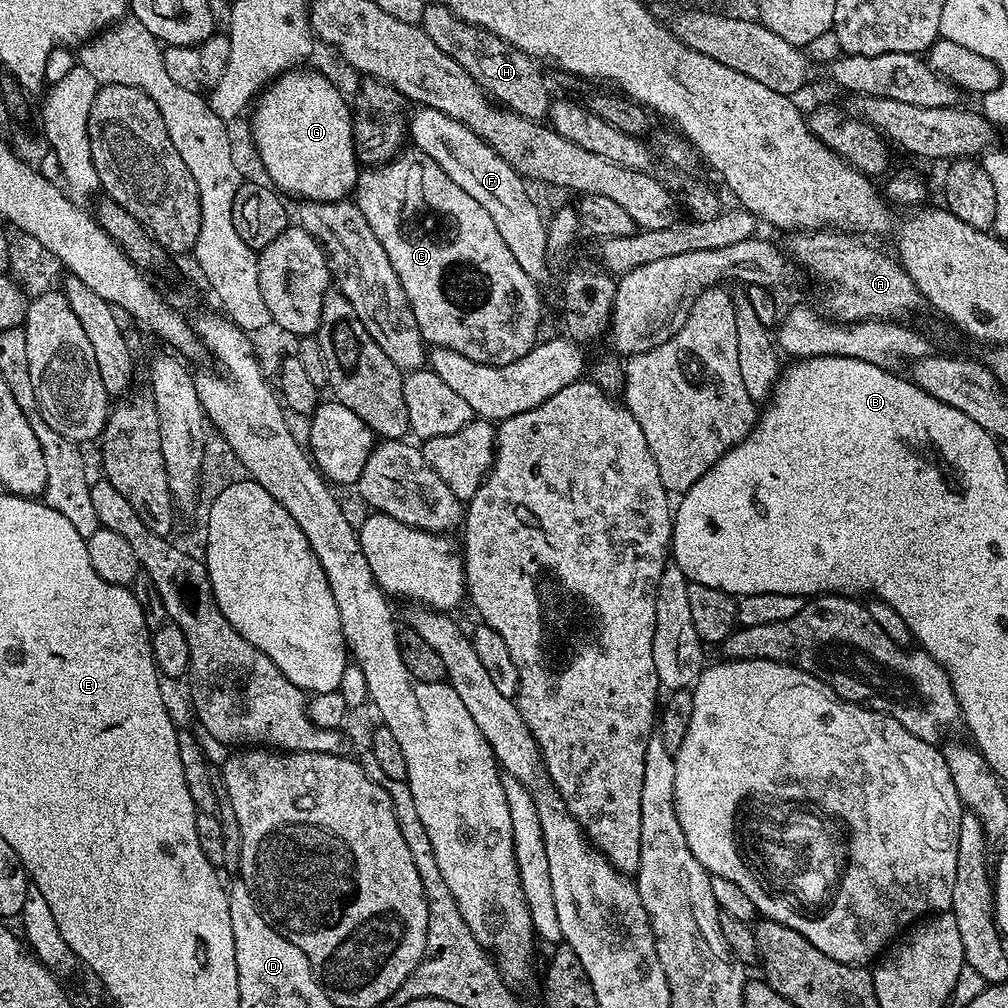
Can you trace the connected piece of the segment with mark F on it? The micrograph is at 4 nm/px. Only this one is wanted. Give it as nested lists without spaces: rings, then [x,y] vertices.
[[[423,106],[415,109],[417,112],[410,116],[406,124],[406,132],[414,143],[415,151],[426,154],[430,158],[434,158],[434,162],[438,162],[438,166],[442,166],[442,170],[446,170],[446,176],[452,182],[458,182],[458,186],[462,186],[462,190],[466,190],[466,194],[470,194],[470,198],[474,198],[474,202],[478,202],[480,206],[494,221],[498,234],[502,237],[502,242],[510,249],[517,259],[518,264],[526,274],[537,284],[543,284],[550,276],[550,257],[547,252],[546,236],[547,221],[545,215],[541,214],[537,204],[534,202],[527,186],[525,177],[517,174],[512,166],[497,151],[489,146],[484,139],[478,138],[478,134],[474,134],[474,130],[467,128],[462,122],[458,122],[454,118],[450,118],[446,114],[442,114],[442,110],[434,110],[433,108],[425,108]]]

